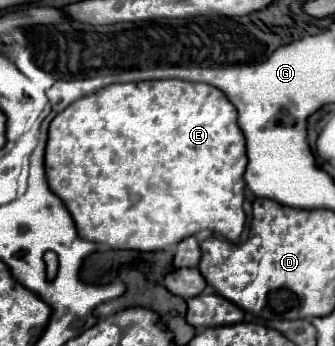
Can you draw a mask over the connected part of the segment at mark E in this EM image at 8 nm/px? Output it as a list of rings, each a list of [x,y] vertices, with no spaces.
[[[150,80],[150,82],[130,82],[130,84],[110,84],[90,96],[84,96],[76,102],[72,102],[64,112],[56,114],[56,118],[50,124],[48,130],[48,146],[46,146],[46,178],[54,194],[62,198],[68,212],[74,218],[76,230],[80,238],[90,242],[104,242],[114,248],[128,246],[130,250],[142,250],[152,252],[170,244],[180,242],[182,238],[188,238],[200,230],[214,230],[224,234],[228,240],[236,242],[244,230],[244,170],[246,170],[248,158],[246,158],[246,146],[244,146],[244,134],[236,124],[236,108],[234,104],[220,94],[218,88],[210,84],[198,84],[198,82],[184,82],[184,80]]]

